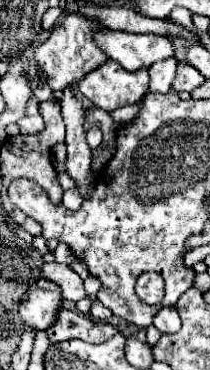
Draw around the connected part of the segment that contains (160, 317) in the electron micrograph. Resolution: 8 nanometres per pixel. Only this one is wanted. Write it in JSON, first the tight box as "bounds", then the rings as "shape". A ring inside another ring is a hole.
{"bounds":[153,307,181,333],"shape":[[[161,307],[153,319],[153,325],[161,333],[177,333],[181,329],[181,319],[175,307]]]}

